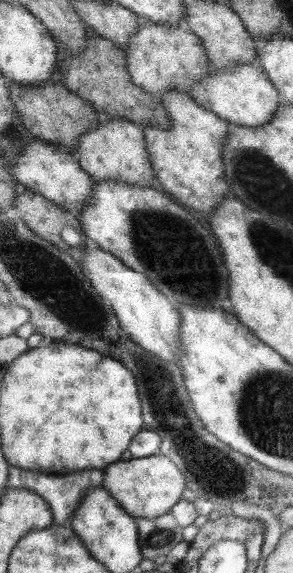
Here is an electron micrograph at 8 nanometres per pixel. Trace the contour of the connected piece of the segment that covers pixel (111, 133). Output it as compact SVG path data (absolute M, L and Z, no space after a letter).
M101 115L103 116L101 126L91 128L77 142L75 152L80 166L90 176L93 176L96 182L117 180L126 184L159 187L143 127L126 118L111 118Z

